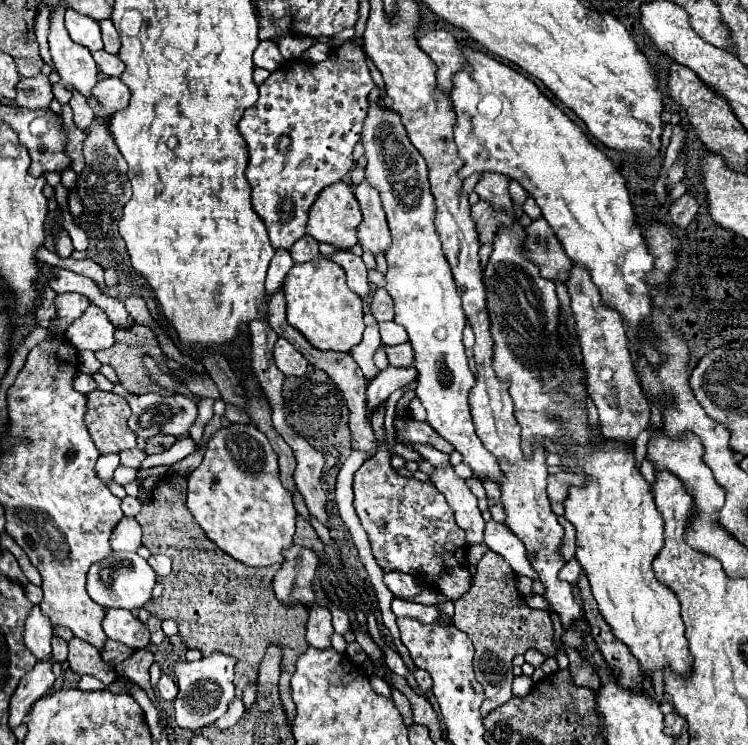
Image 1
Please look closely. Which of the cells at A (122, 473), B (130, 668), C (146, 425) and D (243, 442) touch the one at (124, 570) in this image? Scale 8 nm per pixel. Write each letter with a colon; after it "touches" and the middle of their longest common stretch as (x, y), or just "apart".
A: apart
B: apart
C: apart
D: apart

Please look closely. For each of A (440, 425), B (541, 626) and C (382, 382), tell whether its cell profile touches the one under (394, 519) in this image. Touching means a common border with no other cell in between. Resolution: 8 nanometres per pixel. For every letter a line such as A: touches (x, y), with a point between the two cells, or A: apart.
A: apart
B: touches (466, 591)
C: touches (375, 409)

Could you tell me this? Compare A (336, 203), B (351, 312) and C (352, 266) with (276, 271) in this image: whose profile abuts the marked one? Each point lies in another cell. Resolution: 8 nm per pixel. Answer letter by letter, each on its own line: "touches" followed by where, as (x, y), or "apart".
A: apart
B: touches (286, 274)
C: apart

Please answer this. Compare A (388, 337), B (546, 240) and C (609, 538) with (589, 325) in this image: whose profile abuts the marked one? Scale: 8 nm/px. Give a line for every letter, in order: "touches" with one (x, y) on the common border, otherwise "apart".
A: apart
B: touches (570, 274)
C: touches (614, 439)

